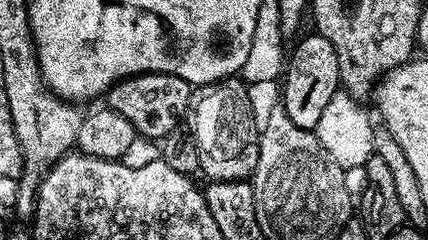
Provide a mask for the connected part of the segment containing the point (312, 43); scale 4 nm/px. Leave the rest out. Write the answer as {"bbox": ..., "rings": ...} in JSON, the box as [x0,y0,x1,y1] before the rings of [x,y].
{"bbox":[281,33,341,131],"rings":[[[310,33],[295,48],[290,48],[285,70],[281,75],[281,105],[293,121],[293,125],[301,125],[301,129],[314,131],[321,118],[321,113],[333,101],[334,95],[341,90],[339,82],[339,66],[337,65],[337,49],[327,38],[318,33]]]}

